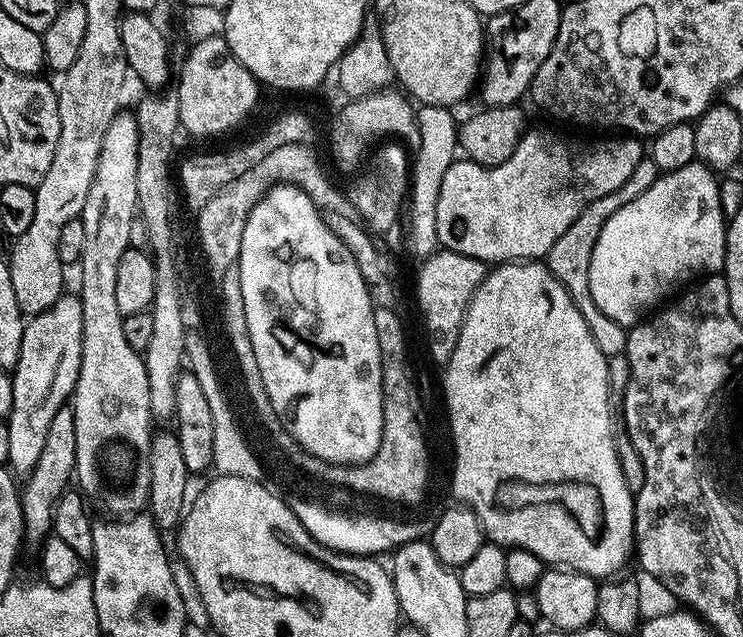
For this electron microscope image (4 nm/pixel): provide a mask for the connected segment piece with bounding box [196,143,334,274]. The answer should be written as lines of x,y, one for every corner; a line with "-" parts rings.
311,143
278,146
278,150
266,154
266,158
258,162
258,166
246,170
246,174
234,178
234,182
222,186
205,204
199,205
200,217
196,220
196,232
200,235
200,248
208,259
210,271
223,274
237,265
246,218
272,185
281,182
296,184
308,193
311,200
332,200
333,177
324,173
324,168
312,147

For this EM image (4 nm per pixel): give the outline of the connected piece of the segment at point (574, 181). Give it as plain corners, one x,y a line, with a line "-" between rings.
529,127
524,135
520,137
514,154
510,154
510,158
506,158
506,162
502,162
498,166
484,168
482,172
481,165
474,164
467,158
457,159
450,166
450,170
446,170
446,174
442,178
442,190
438,194
438,238
440,244
449,248
451,252
466,254
470,258
478,258
485,262
536,262
547,257
550,246
554,246
554,242
558,242
558,238
562,238
562,234
566,234
570,222
574,222
574,218
578,218
578,214
582,214
582,210
586,206
590,206
590,202
602,198
602,194
610,194
610,190
618,190
618,186
622,186
622,182
630,174
634,174
634,166
640,160
645,159
646,144
643,139
631,134
616,134
613,136
616,136
613,140
567,140
566,137
559,136
558,133
551,132
548,128

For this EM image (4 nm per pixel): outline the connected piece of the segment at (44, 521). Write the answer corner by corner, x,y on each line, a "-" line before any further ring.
65,406
54,414
50,430
46,434
46,446
38,457
38,466
26,477
20,492
20,505
24,515
24,535
29,541
43,541
53,531
52,514
54,501
69,487
76,466
76,447
74,446
74,414
71,407

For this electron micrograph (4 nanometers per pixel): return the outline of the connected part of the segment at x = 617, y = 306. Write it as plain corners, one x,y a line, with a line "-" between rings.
692,161
678,170
659,175
638,199
628,202
607,219
591,255
590,294
608,318
624,327
632,327
682,284
694,277
723,271
726,244
727,220
721,210
719,179
707,164

